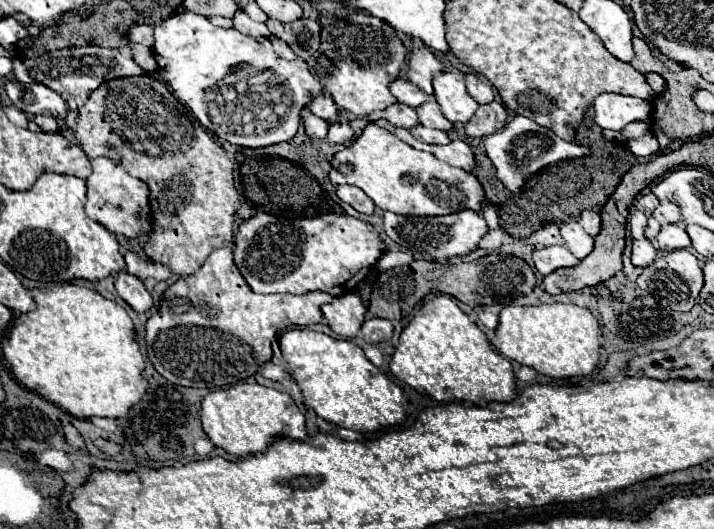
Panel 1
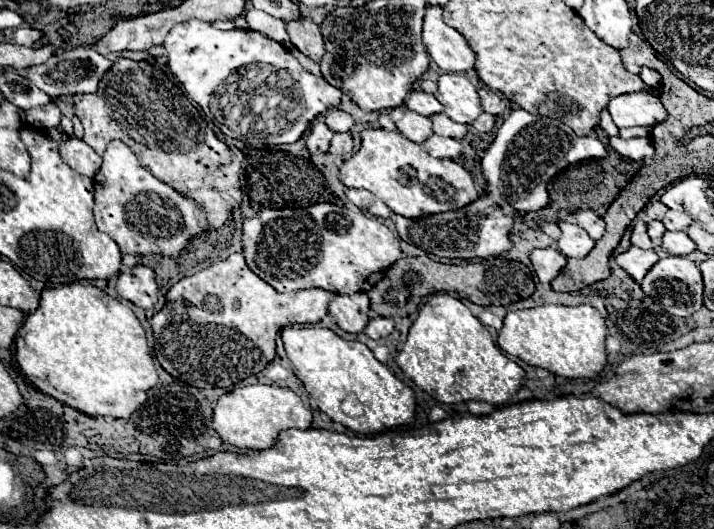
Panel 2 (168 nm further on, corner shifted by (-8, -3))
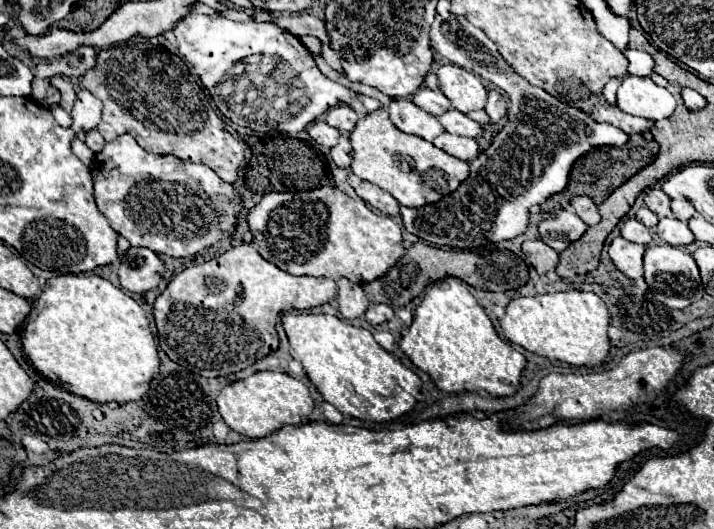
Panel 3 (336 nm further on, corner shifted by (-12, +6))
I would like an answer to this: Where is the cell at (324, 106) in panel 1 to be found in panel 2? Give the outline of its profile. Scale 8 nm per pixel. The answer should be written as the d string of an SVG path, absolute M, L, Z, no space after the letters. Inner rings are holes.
M328 109L326 115L324 115L324 121L328 123L328 127L336 133L344 133L344 131L350 131L352 125L354 125L354 119L342 111L342 109Z

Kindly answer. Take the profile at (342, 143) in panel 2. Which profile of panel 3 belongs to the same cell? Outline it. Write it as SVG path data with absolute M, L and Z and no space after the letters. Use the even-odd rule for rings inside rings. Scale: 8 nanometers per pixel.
M342 136L340 142L332 148L332 160L336 162L338 168L350 168L352 162L352 146L348 136Z

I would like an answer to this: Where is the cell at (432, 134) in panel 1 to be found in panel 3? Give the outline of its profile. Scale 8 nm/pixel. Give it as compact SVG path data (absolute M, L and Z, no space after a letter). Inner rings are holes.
M440 134L438 138L432 140L432 144L450 156L456 156L460 160L474 160L478 156L478 144L474 138L464 138L464 136L454 136L454 134Z

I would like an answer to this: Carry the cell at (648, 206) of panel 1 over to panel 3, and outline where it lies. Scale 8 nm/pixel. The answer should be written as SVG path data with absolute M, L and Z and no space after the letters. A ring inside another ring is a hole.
M646 188L644 190L644 206L650 208L658 216L672 216L670 198L662 192L662 188Z

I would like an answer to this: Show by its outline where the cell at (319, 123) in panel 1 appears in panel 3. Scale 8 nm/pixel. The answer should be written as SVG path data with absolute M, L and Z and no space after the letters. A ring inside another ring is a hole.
M324 120L314 122L314 124L310 126L310 130L308 130L308 132L310 132L310 136L312 136L318 144L328 146L328 148L336 146L336 144L338 144L338 138L340 138L340 132L338 132L336 128L328 126Z

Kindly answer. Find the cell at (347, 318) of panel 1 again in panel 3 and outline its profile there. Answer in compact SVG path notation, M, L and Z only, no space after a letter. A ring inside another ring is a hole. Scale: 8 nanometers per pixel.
M346 278L338 280L338 310L344 318L354 320L364 316L368 308L368 298L358 284L352 284Z

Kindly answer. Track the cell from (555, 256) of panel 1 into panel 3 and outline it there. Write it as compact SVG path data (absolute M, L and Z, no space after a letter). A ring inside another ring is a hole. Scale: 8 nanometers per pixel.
M526 240L522 244L522 252L526 256L526 260L534 266L534 270L538 274L546 274L550 270L556 268L558 262L558 252L552 250L548 244L544 244L542 240Z

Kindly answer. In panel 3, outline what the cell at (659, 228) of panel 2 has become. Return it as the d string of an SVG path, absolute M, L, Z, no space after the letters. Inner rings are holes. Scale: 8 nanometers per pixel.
M640 208L640 210L636 212L636 220L642 222L644 226L648 226L648 228L654 228L656 222L658 222L658 216L652 214L648 208Z

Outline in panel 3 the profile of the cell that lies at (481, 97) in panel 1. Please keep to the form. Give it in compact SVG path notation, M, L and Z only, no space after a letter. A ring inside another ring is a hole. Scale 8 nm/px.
M490 90L488 92L488 104L484 110L490 116L490 122L498 122L500 118L506 116L506 102L496 90Z

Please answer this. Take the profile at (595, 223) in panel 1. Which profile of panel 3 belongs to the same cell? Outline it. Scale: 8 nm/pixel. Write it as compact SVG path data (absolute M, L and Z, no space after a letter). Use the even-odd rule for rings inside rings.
M576 196L570 200L574 212L588 224L588 226L594 226L596 222L600 222L600 212L598 212L598 206L588 198L588 196Z

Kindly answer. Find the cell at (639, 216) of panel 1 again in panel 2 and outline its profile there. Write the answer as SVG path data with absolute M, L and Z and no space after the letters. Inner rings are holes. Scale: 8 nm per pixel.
M638 221L632 229L632 245L636 247L642 247L642 249L652 249L652 243L650 243L650 237L646 233L646 221Z

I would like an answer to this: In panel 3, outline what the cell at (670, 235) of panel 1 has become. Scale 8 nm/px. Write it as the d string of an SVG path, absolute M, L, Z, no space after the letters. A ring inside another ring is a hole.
M660 218L656 226L656 234L662 242L672 246L686 246L694 242L694 234L690 232L690 228L676 218Z

